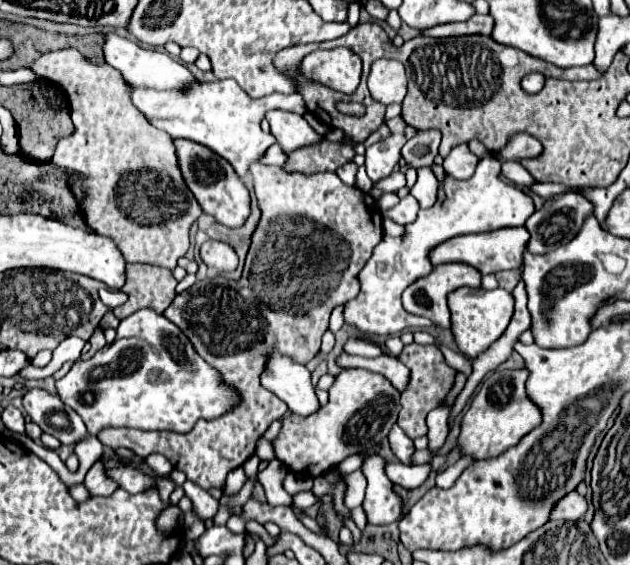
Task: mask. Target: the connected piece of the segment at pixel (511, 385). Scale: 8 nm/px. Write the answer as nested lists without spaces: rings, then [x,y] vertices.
[[[518,368],[518,370],[494,372],[482,382],[478,400],[474,396],[470,410],[462,418],[460,436],[458,436],[460,456],[470,456],[472,460],[496,458],[508,448],[516,446],[524,434],[540,426],[542,414],[538,406],[526,396],[526,390],[524,390],[526,378],[528,378],[528,370]]]

